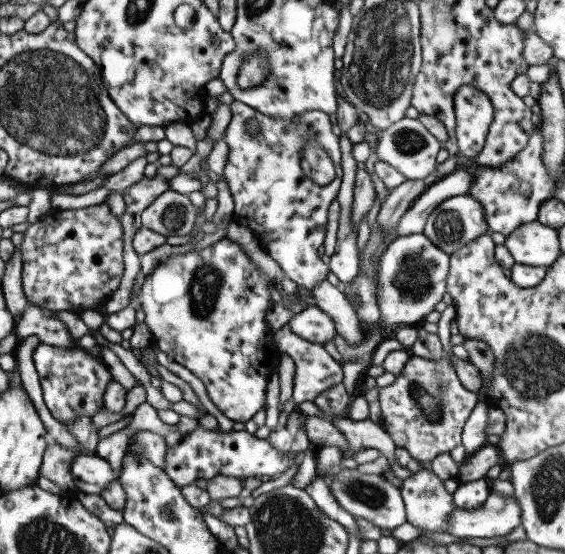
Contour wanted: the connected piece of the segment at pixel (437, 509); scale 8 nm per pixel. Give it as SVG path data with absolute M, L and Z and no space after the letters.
M428 468L411 473L405 478L399 491L404 503L407 523L417 527L420 533L447 533L447 519L451 515L454 507L452 494L445 491L443 482L435 473L431 473Z

